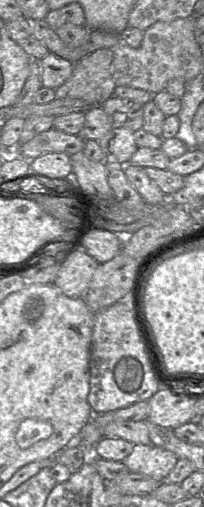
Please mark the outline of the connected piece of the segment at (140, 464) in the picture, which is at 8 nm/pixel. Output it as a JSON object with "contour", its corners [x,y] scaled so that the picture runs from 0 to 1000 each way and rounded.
{"contour":[[[672,876],[603,913],[632,931],[706,935],[799,953],[873,907],[873,901],[838,890]]]}

